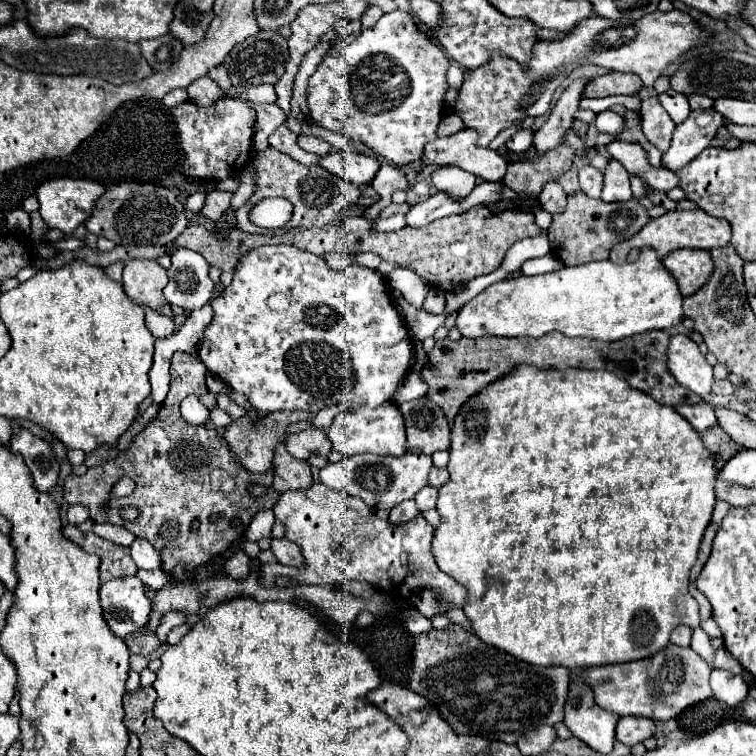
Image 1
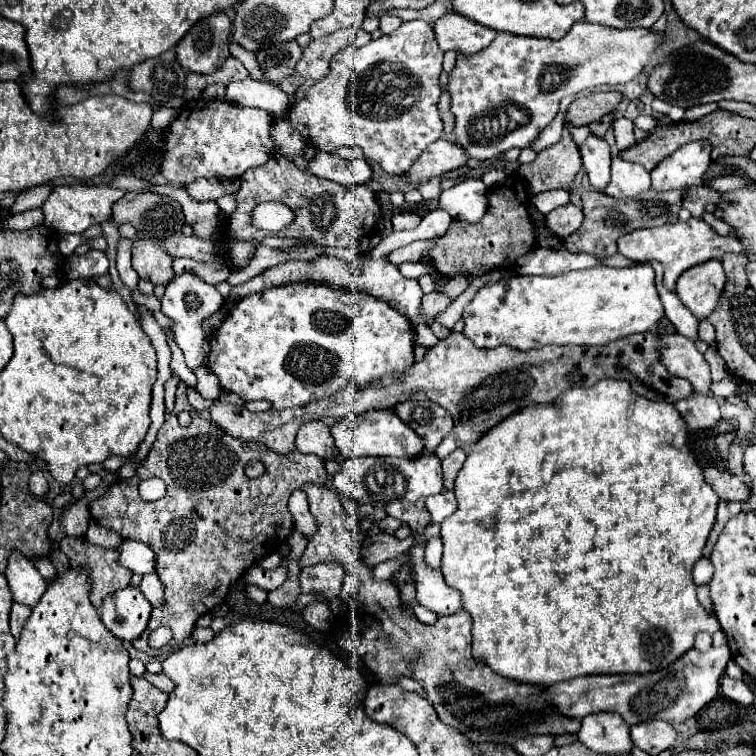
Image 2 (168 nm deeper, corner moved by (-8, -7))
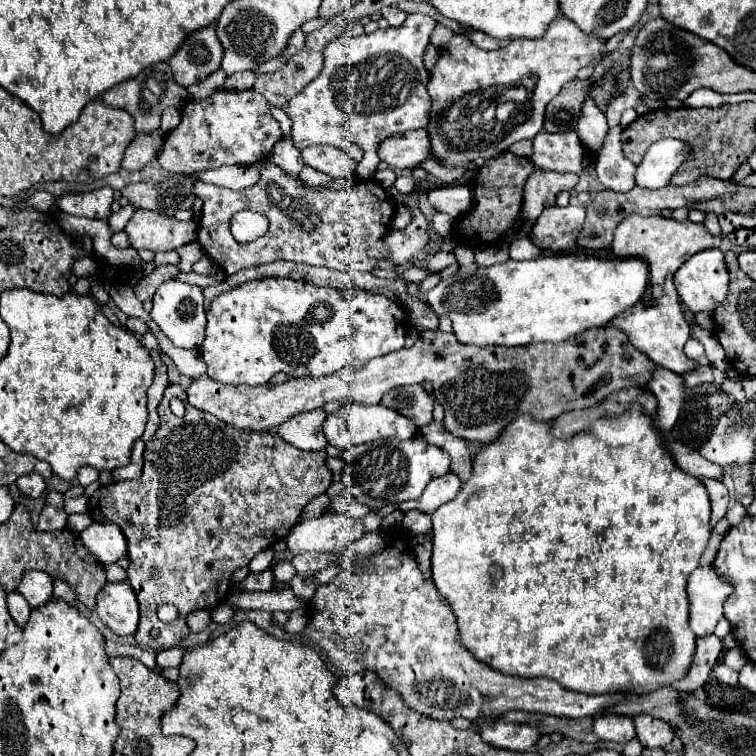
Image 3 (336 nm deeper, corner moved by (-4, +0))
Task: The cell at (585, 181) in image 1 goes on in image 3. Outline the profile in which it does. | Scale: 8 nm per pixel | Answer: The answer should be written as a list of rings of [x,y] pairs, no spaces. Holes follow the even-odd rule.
[[[593,99],[585,101],[581,115],[577,119],[577,135],[579,135],[581,147],[585,149],[585,155],[591,161],[595,161],[595,157],[601,153],[607,131],[609,131],[609,127],[607,127],[605,115],[597,109]]]

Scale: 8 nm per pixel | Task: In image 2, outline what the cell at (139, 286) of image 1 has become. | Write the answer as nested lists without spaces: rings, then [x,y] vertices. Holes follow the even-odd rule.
[[[141,238],[133,242],[133,268],[141,278],[153,284],[169,284],[173,280],[173,258],[157,240]]]

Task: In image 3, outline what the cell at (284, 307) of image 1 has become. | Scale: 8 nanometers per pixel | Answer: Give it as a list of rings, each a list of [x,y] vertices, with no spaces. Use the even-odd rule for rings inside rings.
[[[265,277],[247,281],[227,293],[221,293],[207,313],[207,331],[201,355],[213,381],[227,385],[267,385],[275,373],[289,377],[325,377],[343,367],[361,367],[367,361],[405,347],[407,315],[397,301],[363,289],[319,287],[307,281],[287,277]]]

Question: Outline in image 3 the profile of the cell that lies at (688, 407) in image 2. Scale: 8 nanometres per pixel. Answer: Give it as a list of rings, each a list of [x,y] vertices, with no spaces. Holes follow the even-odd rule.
[[[661,367],[655,371],[653,379],[651,379],[651,391],[657,395],[659,399],[659,409],[657,409],[657,427],[661,431],[671,431],[671,427],[675,425],[683,399],[685,399],[685,383],[683,377]]]

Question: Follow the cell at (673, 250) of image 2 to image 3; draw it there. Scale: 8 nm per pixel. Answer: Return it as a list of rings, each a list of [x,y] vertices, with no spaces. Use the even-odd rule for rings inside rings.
[[[661,215],[653,217],[625,217],[621,225],[615,229],[615,239],[611,243],[611,249],[617,257],[641,257],[643,261],[649,263],[649,275],[651,275],[651,291],[653,291],[653,305],[637,305],[621,313],[613,325],[625,331],[631,339],[631,343],[651,357],[657,365],[685,375],[695,369],[699,369],[699,363],[695,359],[689,359],[683,353],[683,347],[689,339],[689,323],[683,317],[681,305],[679,305],[679,295],[673,285],[673,275],[677,269],[695,253],[705,251],[705,249],[717,249],[721,245],[721,235],[711,235],[703,223],[691,223],[691,221],[675,221],[667,219]]]

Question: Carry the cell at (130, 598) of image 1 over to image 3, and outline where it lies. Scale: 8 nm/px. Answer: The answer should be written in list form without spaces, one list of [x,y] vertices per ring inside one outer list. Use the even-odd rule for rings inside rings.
[[[127,581],[107,583],[97,595],[101,621],[117,635],[133,635],[139,625],[139,601]]]

